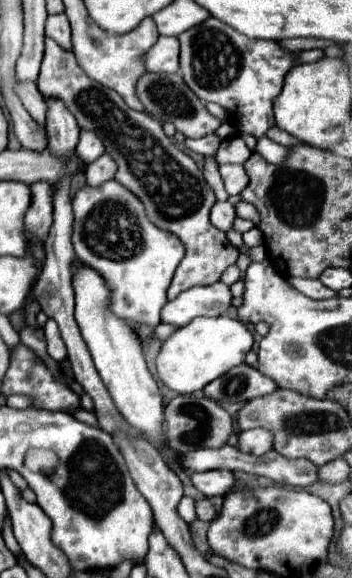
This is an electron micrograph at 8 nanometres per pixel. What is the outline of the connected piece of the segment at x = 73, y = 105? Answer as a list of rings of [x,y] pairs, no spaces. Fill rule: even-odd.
[[[45,36],[45,56],[37,88],[45,98],[61,100],[75,116],[81,130],[91,130],[103,140],[105,152],[117,162],[117,182],[143,202],[147,218],[157,228],[175,234],[183,242],[185,256],[169,286],[169,300],[193,286],[215,284],[223,270],[237,262],[239,250],[227,240],[225,232],[209,222],[209,210],[215,204],[213,190],[197,164],[165,136],[155,118],[131,110],[115,90],[87,78],[83,70],[79,70],[73,52],[61,48],[49,36]]]

